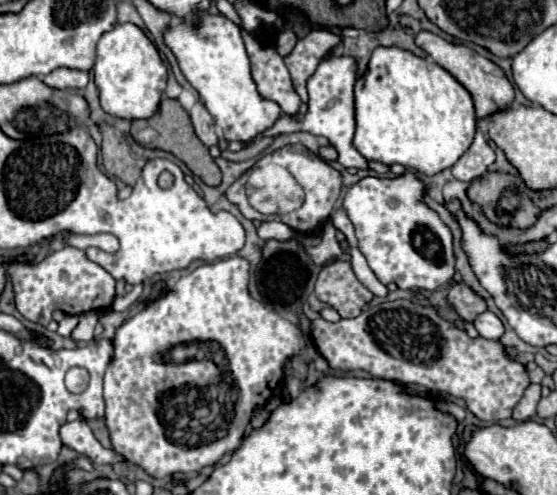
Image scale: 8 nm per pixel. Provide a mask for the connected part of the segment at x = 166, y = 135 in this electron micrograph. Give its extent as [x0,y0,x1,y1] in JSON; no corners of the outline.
[132,98,220,186]

